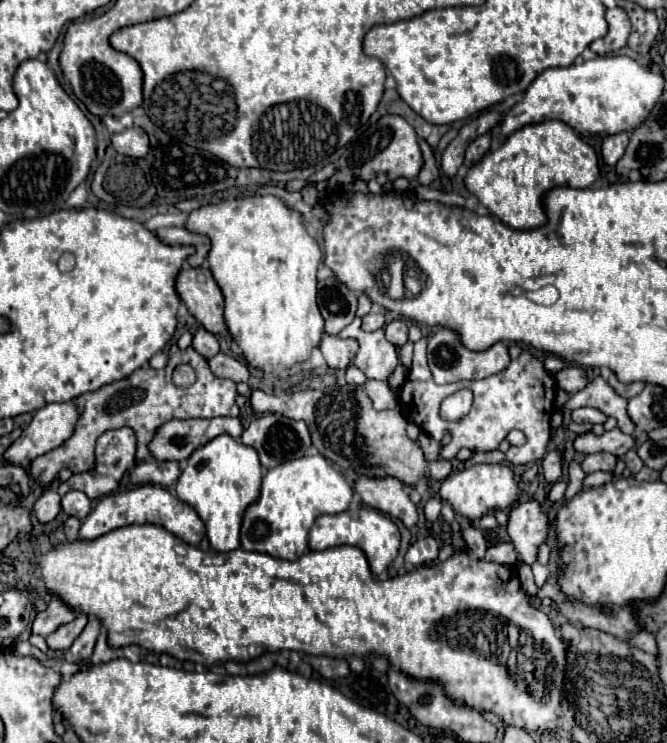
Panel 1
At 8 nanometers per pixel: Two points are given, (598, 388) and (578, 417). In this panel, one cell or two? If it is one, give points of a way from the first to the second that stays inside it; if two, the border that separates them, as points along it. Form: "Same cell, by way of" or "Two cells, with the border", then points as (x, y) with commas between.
Two cells, with the border (572, 412), (575, 409), (580, 409), (581, 407), (594, 407), (595, 409), (599, 409), (599, 411), (602, 411), (605, 415), (608, 416)

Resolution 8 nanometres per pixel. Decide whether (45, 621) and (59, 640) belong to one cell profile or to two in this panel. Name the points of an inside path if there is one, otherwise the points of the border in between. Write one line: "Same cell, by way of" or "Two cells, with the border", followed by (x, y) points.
Two cells, with the border (46, 638), (61, 627), (61, 625), (71, 623), (78, 615), (78, 612)

